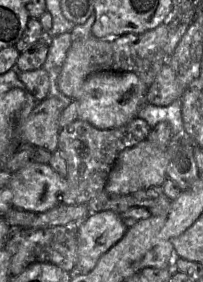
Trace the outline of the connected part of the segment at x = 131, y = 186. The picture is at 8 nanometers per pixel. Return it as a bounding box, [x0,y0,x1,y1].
[104,139,169,195]

